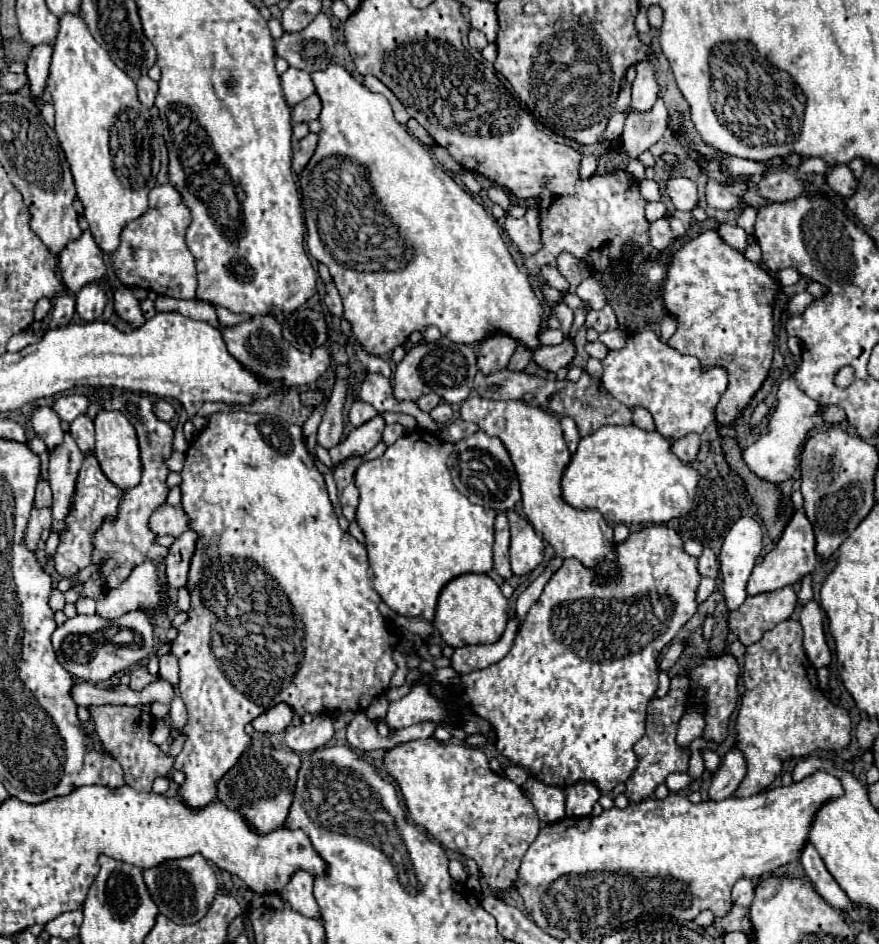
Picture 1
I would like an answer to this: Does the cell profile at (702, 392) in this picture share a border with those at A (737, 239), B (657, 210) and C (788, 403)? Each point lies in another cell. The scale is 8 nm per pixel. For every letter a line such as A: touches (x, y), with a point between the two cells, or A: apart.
A: apart
B: apart
C: apart

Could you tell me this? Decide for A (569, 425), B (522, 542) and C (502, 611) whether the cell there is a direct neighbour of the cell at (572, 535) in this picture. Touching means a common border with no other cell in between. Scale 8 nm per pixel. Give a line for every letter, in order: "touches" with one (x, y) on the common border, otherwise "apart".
A: touches (563, 437)
B: touches (532, 526)
C: apart

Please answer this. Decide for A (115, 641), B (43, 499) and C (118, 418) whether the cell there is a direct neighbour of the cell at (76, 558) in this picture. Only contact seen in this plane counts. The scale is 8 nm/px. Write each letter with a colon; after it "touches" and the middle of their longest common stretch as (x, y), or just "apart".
A: apart
B: apart
C: touches (106, 476)

